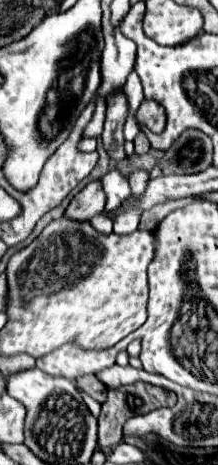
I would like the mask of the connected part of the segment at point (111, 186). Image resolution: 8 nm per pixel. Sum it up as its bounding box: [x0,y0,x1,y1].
[101,169,131,213]

